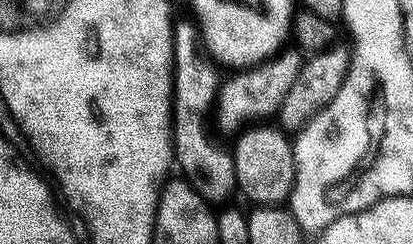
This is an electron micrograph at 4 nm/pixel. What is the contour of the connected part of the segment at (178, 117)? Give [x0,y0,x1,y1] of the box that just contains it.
[173,22,238,205]

